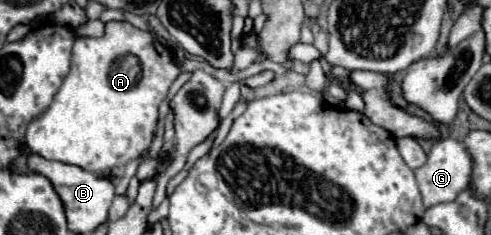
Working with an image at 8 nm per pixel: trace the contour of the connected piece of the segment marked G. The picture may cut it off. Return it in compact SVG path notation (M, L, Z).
M453 137L435 141L427 163L423 167L415 169L415 179L417 179L425 207L453 201L463 189L467 189L471 185L471 175L473 175L473 157L465 149L465 145Z

